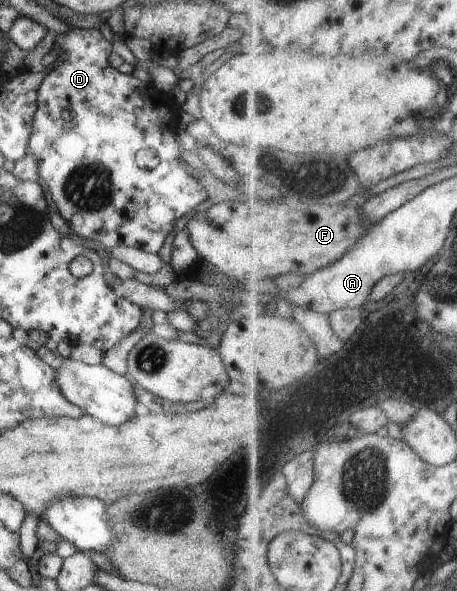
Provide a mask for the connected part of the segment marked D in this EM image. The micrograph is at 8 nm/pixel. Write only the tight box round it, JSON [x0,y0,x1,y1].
[27,28,208,254]

